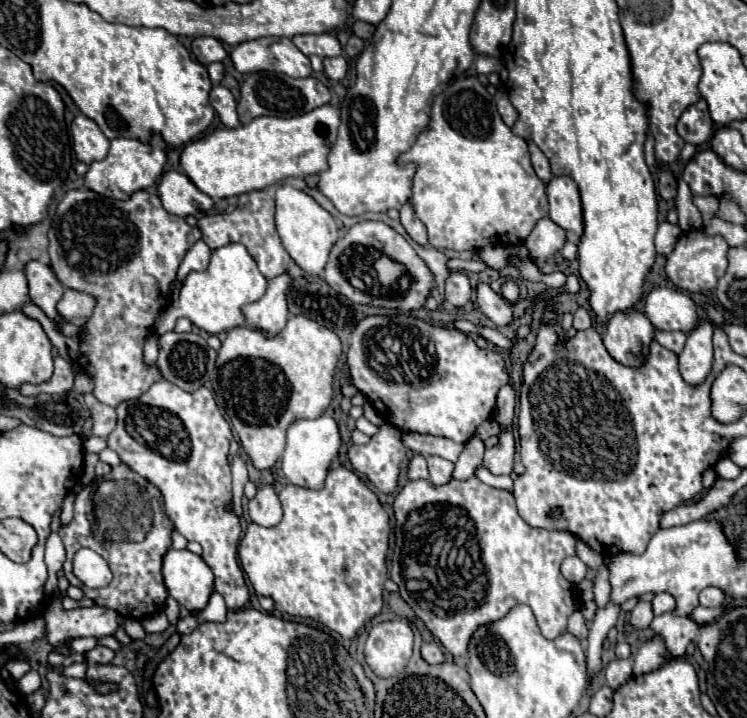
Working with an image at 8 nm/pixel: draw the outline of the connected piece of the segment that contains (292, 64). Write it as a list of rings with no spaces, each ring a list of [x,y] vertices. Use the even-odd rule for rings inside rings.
[[[277,36],[249,40],[237,44],[231,60],[239,72],[283,72],[287,76],[311,76],[313,68],[309,58],[289,40]]]

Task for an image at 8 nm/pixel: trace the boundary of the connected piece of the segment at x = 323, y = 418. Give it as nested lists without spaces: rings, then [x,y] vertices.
[[[321,414],[319,418],[313,418],[313,420],[299,418],[287,428],[287,446],[281,458],[283,474],[295,486],[321,488],[329,470],[329,464],[337,456],[339,448],[341,448],[339,428],[337,428],[337,422],[329,414]]]

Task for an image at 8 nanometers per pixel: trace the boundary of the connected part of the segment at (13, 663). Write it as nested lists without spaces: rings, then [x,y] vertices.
[[[12,658],[6,663],[6,667],[10,675],[15,679],[20,679],[24,674],[31,670],[28,662],[17,658]]]

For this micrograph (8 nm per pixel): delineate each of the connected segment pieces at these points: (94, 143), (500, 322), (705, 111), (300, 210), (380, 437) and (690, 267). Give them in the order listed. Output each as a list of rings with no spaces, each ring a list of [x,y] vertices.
[[[77,116],[71,124],[73,148],[77,160],[91,164],[93,160],[103,160],[109,152],[109,140],[103,136],[99,126],[87,116]]]
[[[485,282],[477,284],[477,304],[483,310],[483,314],[497,326],[507,326],[513,320],[511,304],[503,296],[493,292],[491,286]]]
[[[699,100],[695,102],[693,106],[689,106],[679,122],[677,122],[677,132],[679,136],[689,142],[689,144],[705,144],[711,134],[713,134],[713,120],[709,116],[709,108],[707,108],[707,102],[705,100]]]
[[[281,184],[279,186],[277,196],[275,196],[275,204],[277,204],[275,226],[277,226],[279,238],[285,246],[285,250],[297,262],[297,266],[301,266],[305,272],[321,274],[325,264],[327,264],[329,248],[339,238],[339,230],[335,226],[333,216],[325,208],[321,208],[309,194],[305,194],[303,190],[293,188],[291,184]]]
[[[383,424],[379,434],[371,438],[365,446],[351,446],[349,460],[353,468],[365,474],[381,492],[393,492],[399,476],[399,462],[405,456],[405,446],[401,442],[401,430]]]
[[[689,230],[677,240],[677,248],[667,256],[667,276],[673,284],[677,284],[683,290],[689,292],[705,292],[713,290],[717,286],[717,280],[727,270],[727,242],[721,236],[705,236],[699,230]]]

